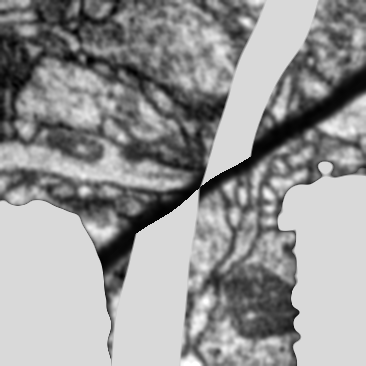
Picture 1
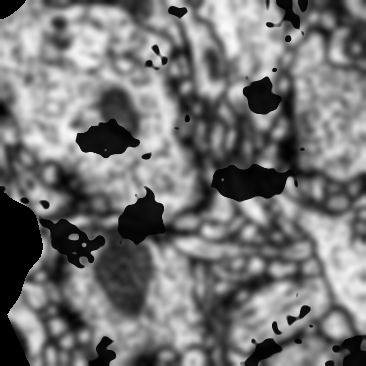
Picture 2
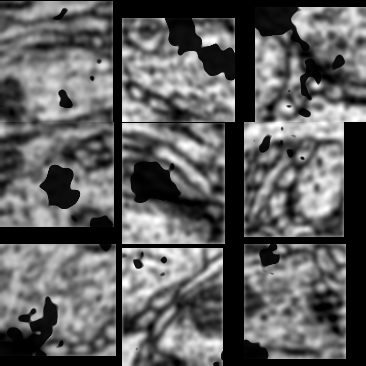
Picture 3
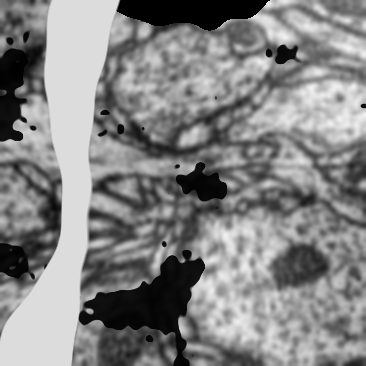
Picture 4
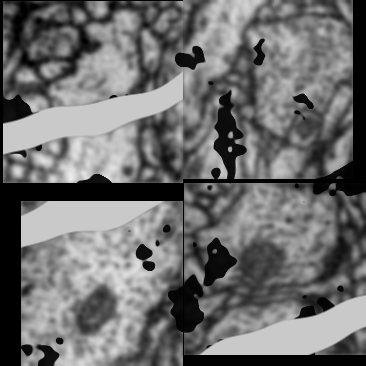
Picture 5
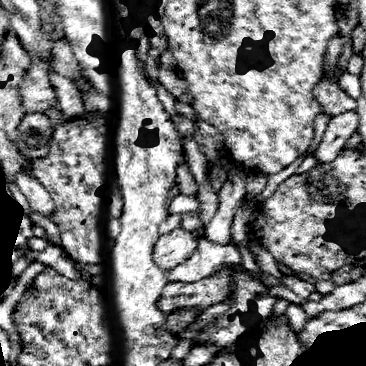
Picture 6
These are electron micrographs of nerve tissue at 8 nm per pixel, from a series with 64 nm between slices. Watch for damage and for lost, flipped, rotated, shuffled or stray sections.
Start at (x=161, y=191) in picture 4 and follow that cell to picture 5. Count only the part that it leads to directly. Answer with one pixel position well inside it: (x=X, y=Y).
(x=17, y=171)

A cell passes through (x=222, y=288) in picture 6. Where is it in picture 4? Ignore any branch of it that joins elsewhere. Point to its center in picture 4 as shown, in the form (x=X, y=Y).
(x=37, y=178)

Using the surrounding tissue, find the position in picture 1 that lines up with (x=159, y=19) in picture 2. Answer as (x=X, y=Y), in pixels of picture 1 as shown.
(x=8, y=188)

